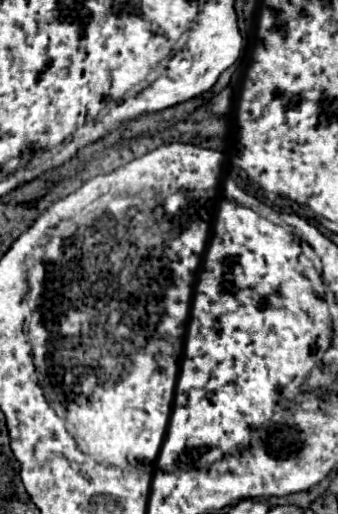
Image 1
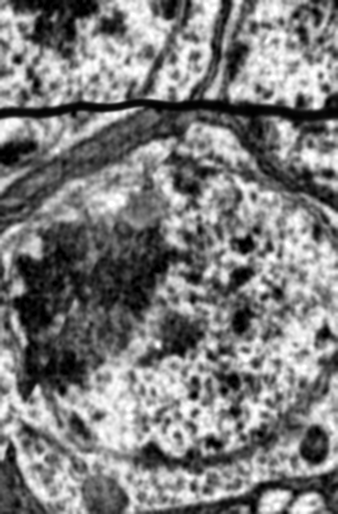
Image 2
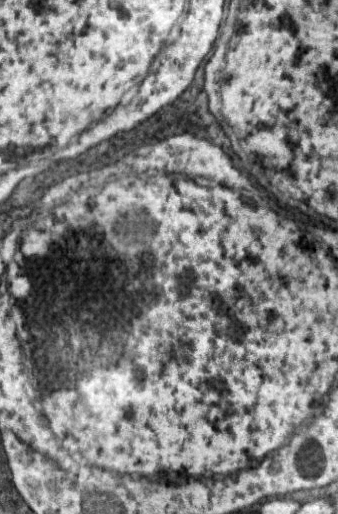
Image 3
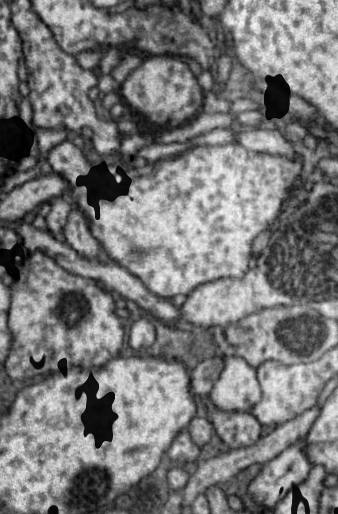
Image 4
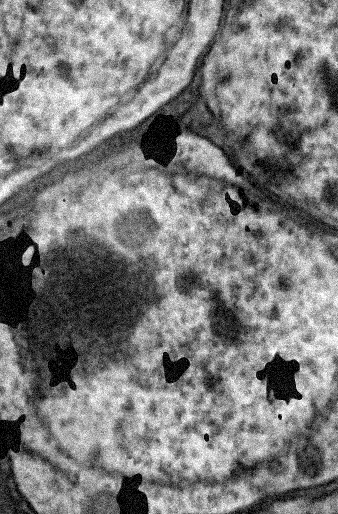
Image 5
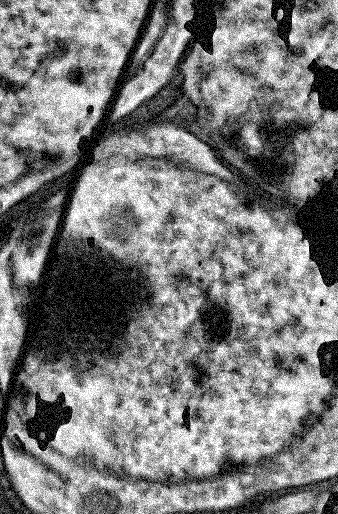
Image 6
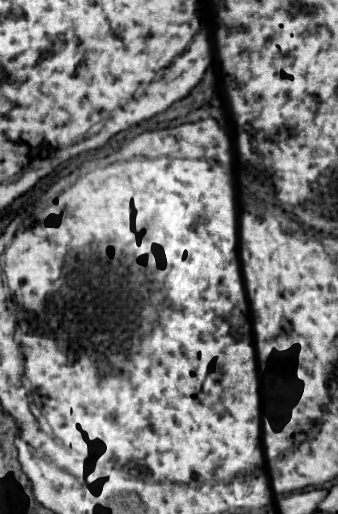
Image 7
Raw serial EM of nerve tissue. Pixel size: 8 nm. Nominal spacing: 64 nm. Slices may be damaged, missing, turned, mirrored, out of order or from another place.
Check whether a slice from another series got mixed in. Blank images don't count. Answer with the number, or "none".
4

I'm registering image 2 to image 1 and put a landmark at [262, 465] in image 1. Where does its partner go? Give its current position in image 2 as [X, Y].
[278, 453]

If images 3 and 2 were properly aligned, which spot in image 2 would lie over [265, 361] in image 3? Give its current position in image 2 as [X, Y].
[270, 345]

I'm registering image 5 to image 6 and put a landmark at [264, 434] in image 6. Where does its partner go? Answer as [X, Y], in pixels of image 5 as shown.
[272, 437]

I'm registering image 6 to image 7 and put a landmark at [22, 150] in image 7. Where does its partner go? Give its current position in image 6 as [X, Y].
[22, 155]

